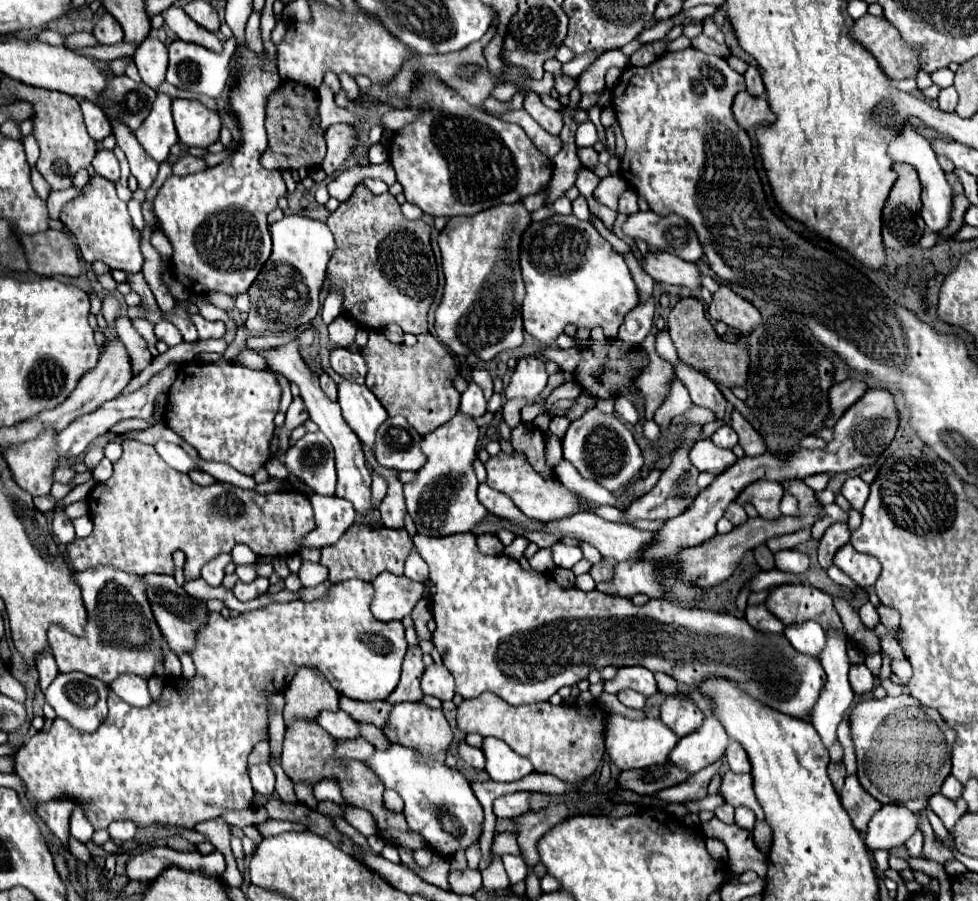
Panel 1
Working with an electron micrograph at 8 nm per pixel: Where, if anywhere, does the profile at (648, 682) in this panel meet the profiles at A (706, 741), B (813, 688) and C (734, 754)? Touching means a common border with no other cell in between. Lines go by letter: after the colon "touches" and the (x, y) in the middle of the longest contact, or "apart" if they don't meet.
A: apart
B: touches (640, 665)
C: apart

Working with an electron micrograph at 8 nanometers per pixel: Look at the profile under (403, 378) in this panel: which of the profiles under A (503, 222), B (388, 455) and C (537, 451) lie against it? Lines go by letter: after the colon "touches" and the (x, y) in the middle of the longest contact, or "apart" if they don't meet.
A: touches (446, 346)
B: touches (407, 422)
C: apart

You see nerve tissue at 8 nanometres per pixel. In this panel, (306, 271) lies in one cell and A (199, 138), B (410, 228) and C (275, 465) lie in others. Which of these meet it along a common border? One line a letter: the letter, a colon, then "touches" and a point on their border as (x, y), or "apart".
A: apart
B: touches (333, 251)
C: apart

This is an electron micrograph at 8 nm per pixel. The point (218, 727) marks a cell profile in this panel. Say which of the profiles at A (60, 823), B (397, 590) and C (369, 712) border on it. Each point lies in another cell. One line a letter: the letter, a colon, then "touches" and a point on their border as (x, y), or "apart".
A: touches (56, 798)
B: touches (371, 611)
C: touches (362, 700)

